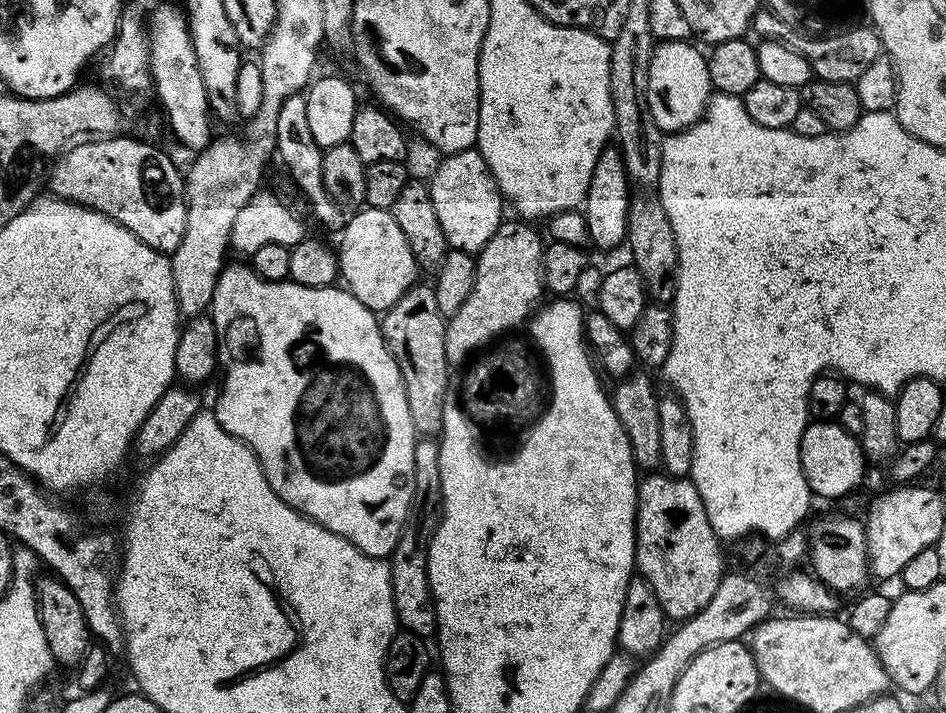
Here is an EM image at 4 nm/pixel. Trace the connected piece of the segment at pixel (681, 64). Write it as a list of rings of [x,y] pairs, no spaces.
[[[685,40],[659,41],[647,68],[645,110],[649,121],[671,134],[683,131],[703,116],[713,93],[705,53]]]

